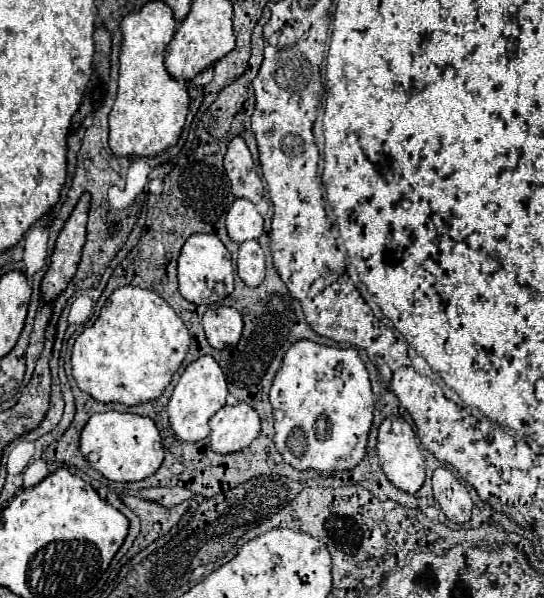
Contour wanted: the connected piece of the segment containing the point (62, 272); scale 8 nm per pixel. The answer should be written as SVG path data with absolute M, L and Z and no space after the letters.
M85 192L69 220L65 222L51 256L49 270L41 282L41 304L55 302L57 296L67 288L69 280L75 276L79 266L79 256L87 234L87 214L89 214L91 194Z

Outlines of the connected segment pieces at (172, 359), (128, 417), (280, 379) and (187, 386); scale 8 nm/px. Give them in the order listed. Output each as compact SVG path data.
M137 286L117 288L99 318L77 336L71 352L77 386L99 402L123 402L127 406L159 398L179 370L191 338L175 310L153 290Z
M103 412L93 414L81 432L81 452L89 464L115 482L139 482L155 474L163 464L163 440L155 422L149 416Z
M311 340L295 342L273 380L269 400L273 404L273 420L275 420L275 446L281 452L283 460L297 470L313 468L321 476L329 476L337 470L353 470L365 456L369 428L373 422L374 397L369 382L369 372L359 358L355 348L337 348L325 346Z
M201 356L195 362L191 362L185 368L185 372L181 374L181 378L171 394L171 400L167 404L167 416L169 416L175 436L183 442L197 442L197 440L207 438L211 432L209 418L221 406L225 406L225 398L227 398L227 380L223 376L221 366L215 362L215 358Z

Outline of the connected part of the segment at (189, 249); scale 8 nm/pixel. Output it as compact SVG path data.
M193 234L183 244L179 264L179 292L185 300L193 304L217 304L225 296L233 292L233 262L229 250L223 246L223 242L215 234Z

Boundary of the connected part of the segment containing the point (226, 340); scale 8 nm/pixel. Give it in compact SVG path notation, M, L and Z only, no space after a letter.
M219 306L203 316L203 328L209 344L221 350L225 346L235 346L239 342L239 336L243 332L243 318L235 308Z

